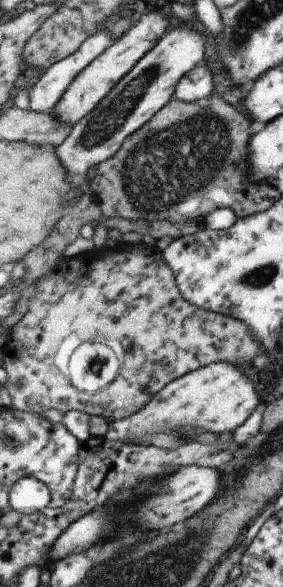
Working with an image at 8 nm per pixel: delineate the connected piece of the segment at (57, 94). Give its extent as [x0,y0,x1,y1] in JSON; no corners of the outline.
[28,26,114,113]

